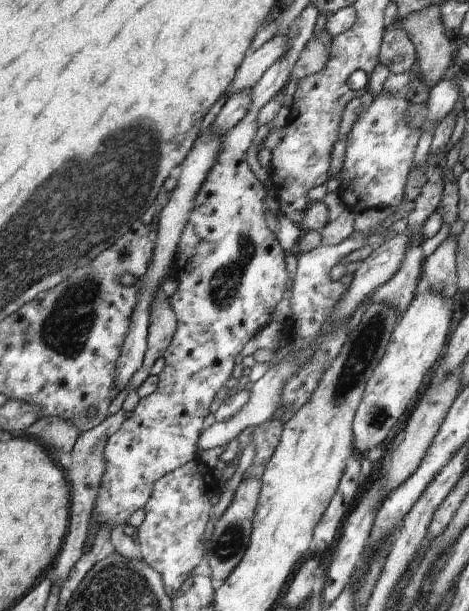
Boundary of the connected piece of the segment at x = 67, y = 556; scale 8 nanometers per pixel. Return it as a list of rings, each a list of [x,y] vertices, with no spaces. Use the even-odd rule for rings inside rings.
[[[121,409],[118,413],[115,413],[115,415],[108,416],[93,430],[79,435],[73,450],[70,452],[71,467],[69,467],[66,477],[70,487],[70,521],[68,524],[68,533],[62,544],[62,549],[54,563],[55,569],[53,569],[53,573],[51,573],[51,571],[48,573],[49,577],[53,575],[50,579],[52,585],[57,585],[61,583],[61,581],[63,584],[71,569],[73,569],[77,561],[84,555],[83,548],[88,541],[87,534],[90,533],[90,518],[92,517],[92,510],[94,509],[94,502],[96,501],[97,489],[100,485],[103,473],[105,472],[104,448],[108,438],[119,431],[121,425],[126,421],[125,415],[126,412]]]

